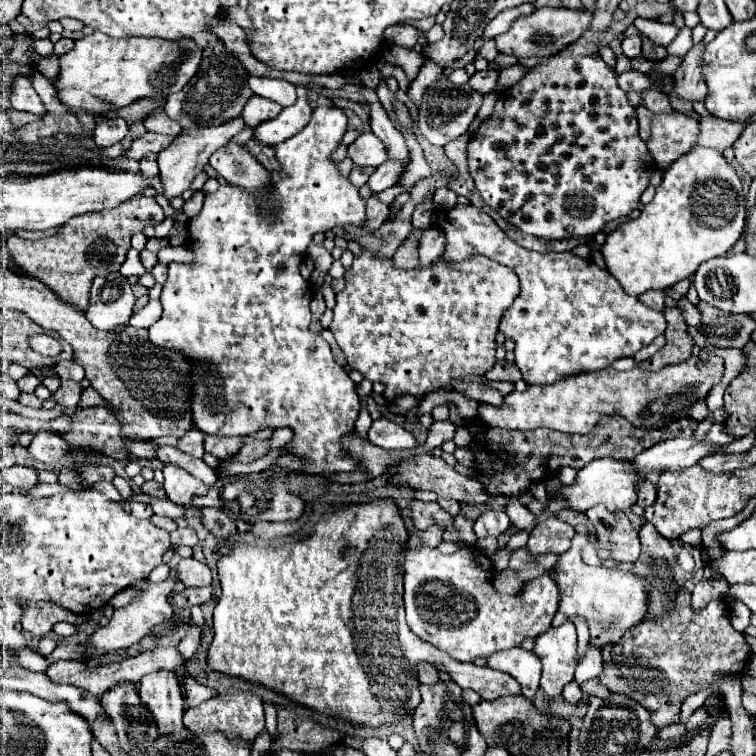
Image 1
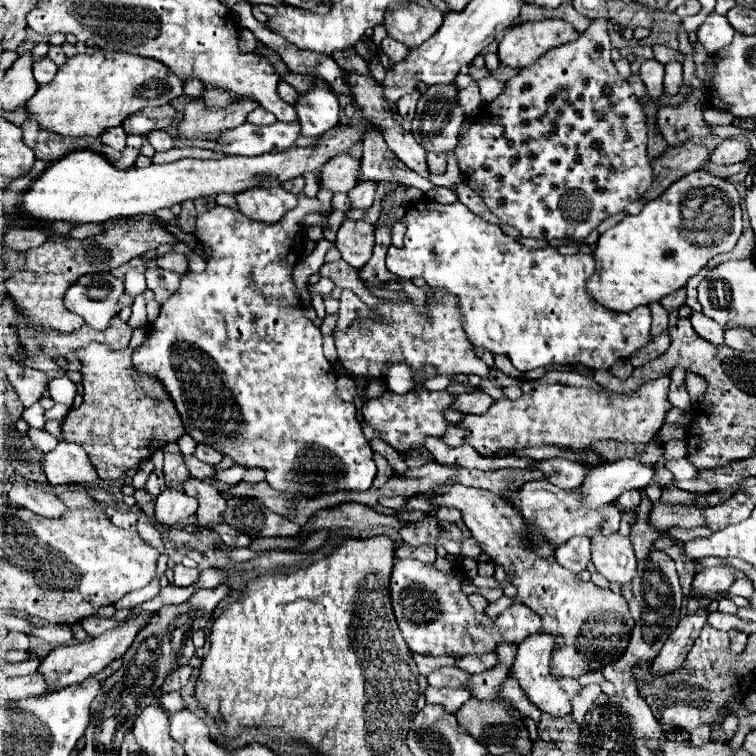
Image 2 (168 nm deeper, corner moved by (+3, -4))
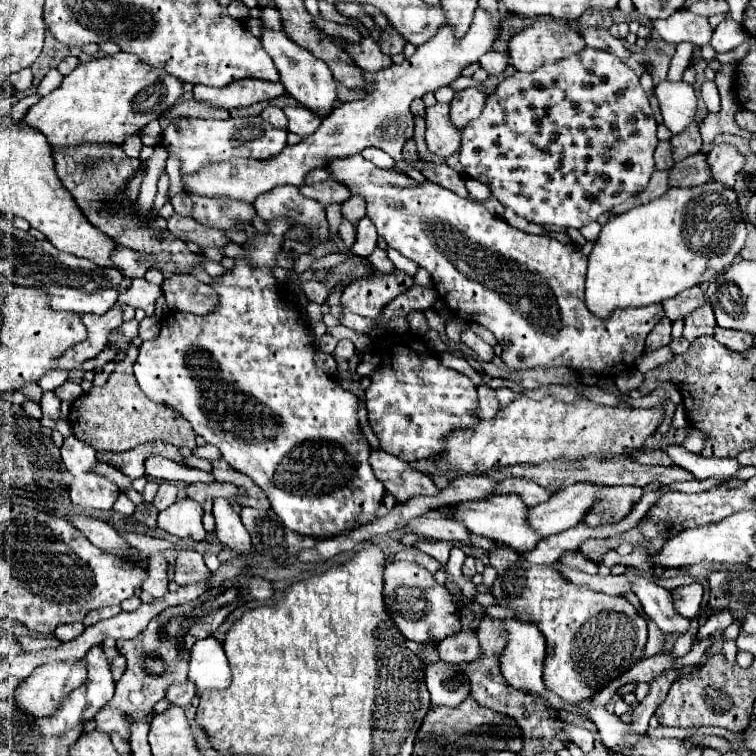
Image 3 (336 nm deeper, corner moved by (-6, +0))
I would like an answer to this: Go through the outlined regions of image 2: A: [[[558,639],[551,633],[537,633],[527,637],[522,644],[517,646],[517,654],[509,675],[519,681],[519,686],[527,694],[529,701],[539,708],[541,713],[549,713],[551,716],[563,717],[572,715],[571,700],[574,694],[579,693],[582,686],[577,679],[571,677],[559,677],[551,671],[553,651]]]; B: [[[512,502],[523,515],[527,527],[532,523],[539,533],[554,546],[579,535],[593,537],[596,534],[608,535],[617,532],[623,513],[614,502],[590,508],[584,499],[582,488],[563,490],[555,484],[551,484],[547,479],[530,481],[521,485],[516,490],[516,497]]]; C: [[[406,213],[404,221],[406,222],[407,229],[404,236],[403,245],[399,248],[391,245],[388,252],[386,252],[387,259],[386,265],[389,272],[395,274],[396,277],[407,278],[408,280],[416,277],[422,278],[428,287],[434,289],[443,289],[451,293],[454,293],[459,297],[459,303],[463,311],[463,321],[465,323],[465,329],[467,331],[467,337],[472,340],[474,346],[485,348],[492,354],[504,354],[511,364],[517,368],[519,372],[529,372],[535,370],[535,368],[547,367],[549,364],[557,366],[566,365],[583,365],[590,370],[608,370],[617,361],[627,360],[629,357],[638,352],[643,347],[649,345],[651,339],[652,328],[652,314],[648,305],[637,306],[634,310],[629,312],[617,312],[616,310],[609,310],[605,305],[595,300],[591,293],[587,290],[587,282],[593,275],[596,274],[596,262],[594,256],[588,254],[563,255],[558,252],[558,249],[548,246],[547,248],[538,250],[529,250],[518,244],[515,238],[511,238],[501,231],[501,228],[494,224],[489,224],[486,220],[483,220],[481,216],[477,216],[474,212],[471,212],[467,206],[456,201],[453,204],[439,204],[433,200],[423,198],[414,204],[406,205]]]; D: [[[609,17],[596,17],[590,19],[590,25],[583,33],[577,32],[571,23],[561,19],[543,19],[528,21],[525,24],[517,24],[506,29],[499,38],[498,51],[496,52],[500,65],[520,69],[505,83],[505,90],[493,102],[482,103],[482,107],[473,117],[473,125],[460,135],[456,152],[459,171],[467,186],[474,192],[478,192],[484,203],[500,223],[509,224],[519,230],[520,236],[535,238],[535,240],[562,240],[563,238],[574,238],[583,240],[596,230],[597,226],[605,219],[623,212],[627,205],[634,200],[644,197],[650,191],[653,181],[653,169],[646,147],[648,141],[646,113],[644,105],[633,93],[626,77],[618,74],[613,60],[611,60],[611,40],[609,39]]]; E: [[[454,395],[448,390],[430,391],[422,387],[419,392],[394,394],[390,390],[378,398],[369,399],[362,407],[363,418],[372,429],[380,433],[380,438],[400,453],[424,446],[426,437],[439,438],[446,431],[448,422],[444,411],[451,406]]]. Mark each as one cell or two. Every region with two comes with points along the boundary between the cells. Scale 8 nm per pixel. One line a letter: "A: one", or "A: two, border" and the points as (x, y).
A: one
B: one
C: one
D: two, border (580, 33), (573, 41), (552, 47), (529, 66), (520, 69)
E: one

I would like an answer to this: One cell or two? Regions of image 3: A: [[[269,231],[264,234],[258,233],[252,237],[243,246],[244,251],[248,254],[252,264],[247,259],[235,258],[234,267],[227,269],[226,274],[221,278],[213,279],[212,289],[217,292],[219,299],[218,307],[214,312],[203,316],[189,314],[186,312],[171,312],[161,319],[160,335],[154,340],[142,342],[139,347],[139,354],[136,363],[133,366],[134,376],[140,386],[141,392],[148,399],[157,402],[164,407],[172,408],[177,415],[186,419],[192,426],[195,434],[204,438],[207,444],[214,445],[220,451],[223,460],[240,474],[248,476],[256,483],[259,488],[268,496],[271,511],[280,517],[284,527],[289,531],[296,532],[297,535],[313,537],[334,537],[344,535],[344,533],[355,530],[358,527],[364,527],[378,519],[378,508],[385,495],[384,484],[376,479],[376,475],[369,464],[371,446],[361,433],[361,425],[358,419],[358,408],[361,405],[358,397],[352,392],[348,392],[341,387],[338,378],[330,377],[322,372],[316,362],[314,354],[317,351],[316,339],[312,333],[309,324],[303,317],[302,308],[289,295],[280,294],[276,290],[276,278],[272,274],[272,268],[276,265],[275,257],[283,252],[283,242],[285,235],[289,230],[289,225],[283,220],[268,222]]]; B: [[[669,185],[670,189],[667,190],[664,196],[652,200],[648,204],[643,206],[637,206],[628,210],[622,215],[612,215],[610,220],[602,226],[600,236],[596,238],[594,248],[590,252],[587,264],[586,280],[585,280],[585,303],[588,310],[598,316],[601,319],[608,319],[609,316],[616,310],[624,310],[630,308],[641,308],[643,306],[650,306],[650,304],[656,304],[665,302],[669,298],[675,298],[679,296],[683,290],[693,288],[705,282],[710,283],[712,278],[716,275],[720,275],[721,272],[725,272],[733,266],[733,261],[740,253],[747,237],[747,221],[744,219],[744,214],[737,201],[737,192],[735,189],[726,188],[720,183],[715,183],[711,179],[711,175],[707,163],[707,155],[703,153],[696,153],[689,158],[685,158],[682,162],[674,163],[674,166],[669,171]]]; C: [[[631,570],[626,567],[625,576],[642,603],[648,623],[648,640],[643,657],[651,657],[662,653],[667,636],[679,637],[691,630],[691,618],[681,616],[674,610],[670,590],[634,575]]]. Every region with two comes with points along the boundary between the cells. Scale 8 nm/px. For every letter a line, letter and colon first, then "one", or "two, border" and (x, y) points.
A: one
B: two, border (712, 180), (692, 187), (671, 188)
C: two, border (647, 619), (650, 619), (666, 636)

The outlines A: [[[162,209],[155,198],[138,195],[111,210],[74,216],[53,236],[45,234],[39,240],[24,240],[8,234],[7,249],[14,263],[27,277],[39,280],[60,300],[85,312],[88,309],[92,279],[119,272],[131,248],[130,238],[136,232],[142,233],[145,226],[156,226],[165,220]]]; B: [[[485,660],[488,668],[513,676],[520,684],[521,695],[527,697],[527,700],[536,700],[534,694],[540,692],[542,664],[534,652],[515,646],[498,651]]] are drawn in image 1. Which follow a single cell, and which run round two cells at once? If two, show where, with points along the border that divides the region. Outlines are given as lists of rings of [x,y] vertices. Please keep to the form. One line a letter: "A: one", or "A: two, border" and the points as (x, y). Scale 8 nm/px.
A: one
B: one

